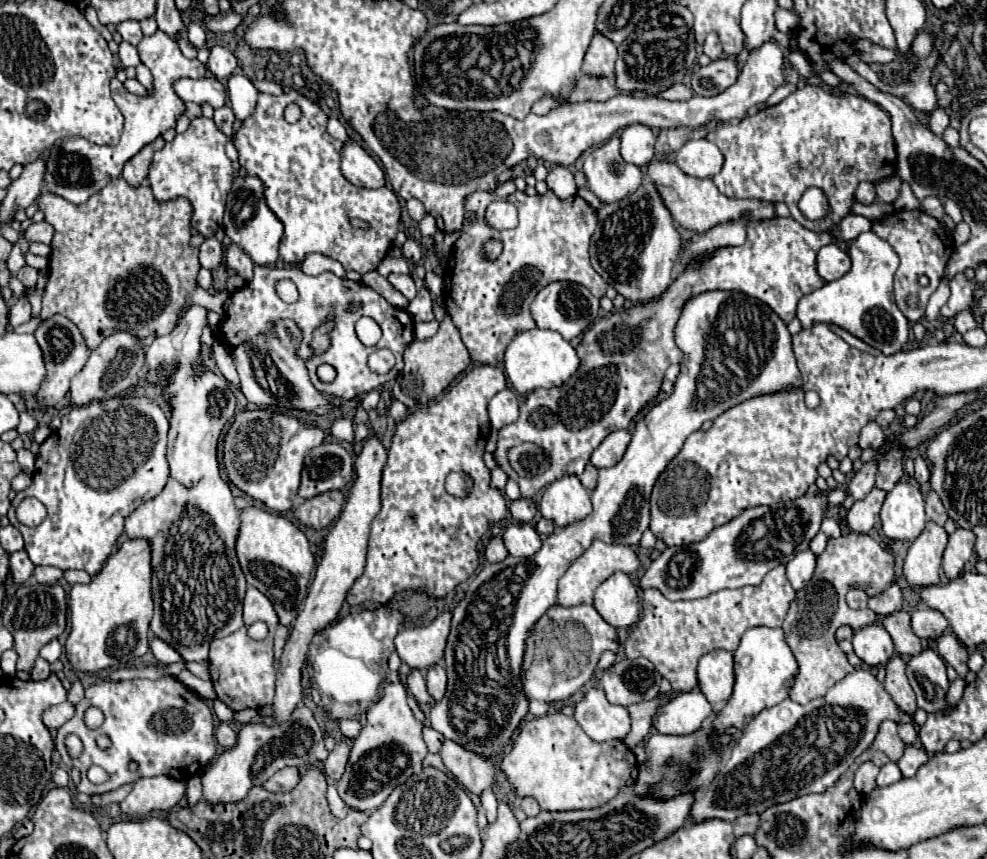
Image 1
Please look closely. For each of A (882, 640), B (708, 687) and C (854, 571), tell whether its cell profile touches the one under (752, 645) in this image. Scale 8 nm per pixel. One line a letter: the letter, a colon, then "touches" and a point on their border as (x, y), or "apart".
A: apart
B: touches (733, 683)
C: touches (793, 656)

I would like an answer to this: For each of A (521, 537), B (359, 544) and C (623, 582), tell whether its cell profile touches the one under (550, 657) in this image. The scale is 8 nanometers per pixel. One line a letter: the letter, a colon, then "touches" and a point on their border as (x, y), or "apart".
A: apart
B: apart
C: touches (603, 618)

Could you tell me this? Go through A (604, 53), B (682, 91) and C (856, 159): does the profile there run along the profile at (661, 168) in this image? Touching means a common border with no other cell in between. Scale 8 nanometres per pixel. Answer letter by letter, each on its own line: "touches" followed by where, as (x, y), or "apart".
A: apart
B: apart
C: touches (738, 197)

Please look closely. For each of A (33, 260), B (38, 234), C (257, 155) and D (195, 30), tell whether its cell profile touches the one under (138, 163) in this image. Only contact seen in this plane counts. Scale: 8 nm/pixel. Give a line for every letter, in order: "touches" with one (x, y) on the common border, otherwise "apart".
A: apart
B: apart
C: apart
D: apart

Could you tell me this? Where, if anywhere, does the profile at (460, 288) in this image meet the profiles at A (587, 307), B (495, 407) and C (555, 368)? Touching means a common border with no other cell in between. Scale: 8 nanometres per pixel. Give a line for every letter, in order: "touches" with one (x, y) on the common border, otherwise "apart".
A: touches (557, 281)
B: apart
C: touches (512, 340)

